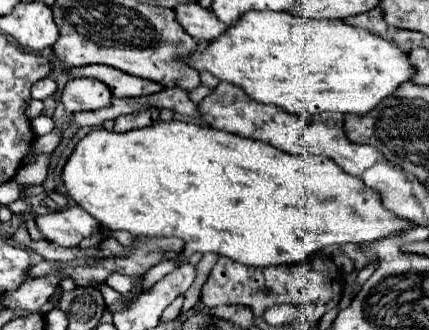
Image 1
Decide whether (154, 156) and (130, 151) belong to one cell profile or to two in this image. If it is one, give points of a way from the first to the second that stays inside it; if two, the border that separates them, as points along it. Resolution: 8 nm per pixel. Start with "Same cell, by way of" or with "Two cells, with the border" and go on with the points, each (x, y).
Same cell, by way of (142, 151)

